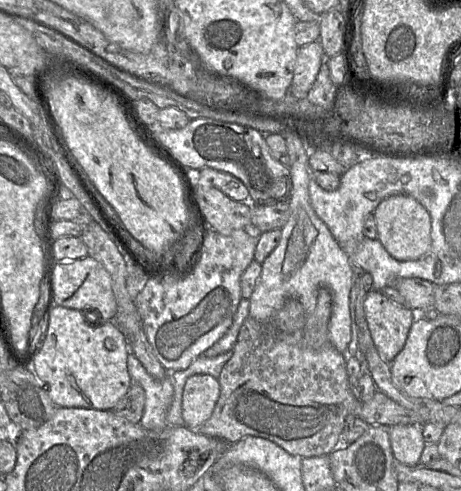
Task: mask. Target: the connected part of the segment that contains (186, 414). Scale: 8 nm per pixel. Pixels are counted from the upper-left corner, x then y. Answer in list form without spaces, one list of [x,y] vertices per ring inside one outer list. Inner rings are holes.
[[[209,374],[190,376],[182,395],[182,418],[184,425],[193,430],[205,423],[220,396],[219,380]]]

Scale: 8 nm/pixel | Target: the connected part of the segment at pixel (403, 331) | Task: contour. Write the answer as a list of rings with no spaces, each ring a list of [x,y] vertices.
[[[373,290],[366,295],[364,309],[374,345],[380,357],[391,363],[406,343],[415,312]]]

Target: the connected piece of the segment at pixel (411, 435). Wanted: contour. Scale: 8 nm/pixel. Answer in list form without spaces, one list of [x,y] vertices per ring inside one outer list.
[[[394,425],[389,431],[391,448],[396,460],[408,466],[419,464],[426,445],[419,425]]]

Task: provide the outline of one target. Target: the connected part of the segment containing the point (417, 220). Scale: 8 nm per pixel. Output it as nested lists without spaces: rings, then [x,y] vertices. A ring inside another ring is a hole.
[[[393,195],[384,199],[374,211],[378,241],[396,260],[418,260],[431,249],[431,218],[425,207],[408,195]]]

